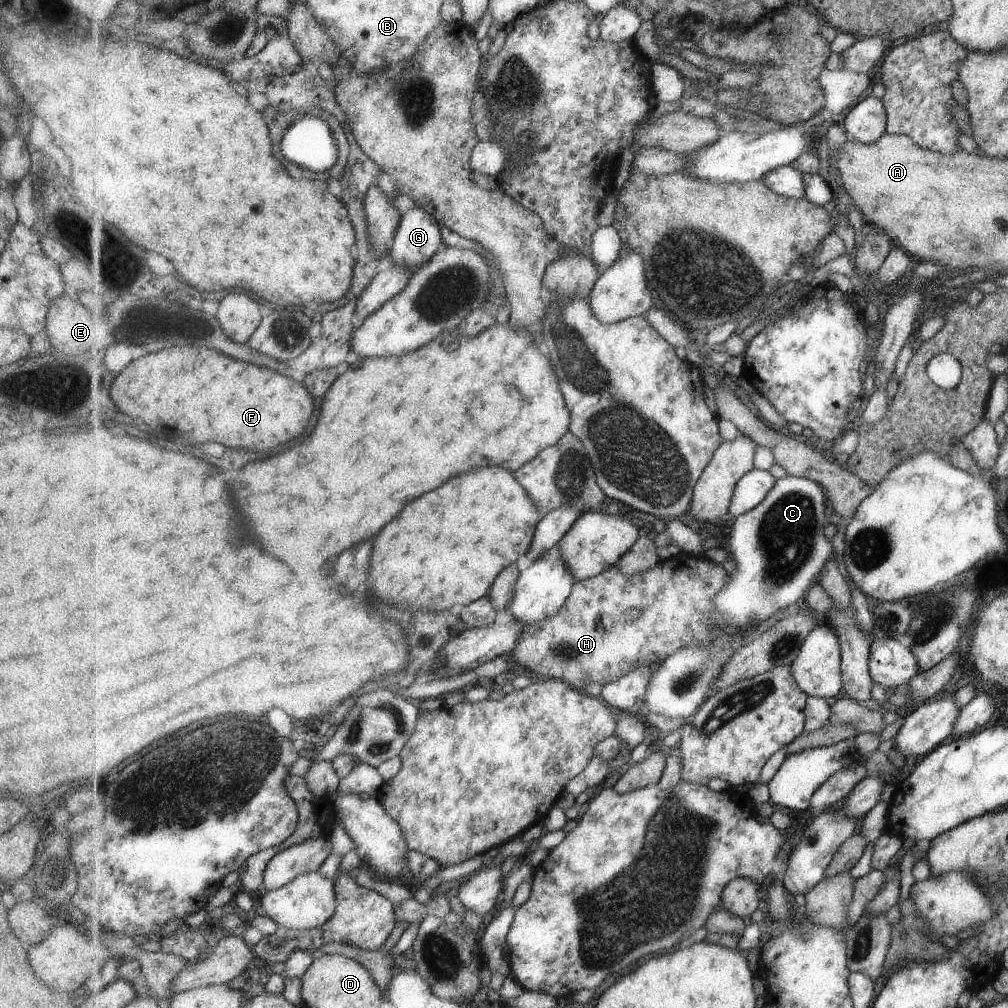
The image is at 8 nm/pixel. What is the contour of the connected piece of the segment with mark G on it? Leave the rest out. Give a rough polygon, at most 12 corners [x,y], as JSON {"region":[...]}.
{"region":[[422,207],[405,212],[390,256],[417,268],[444,246],[442,224]]}

